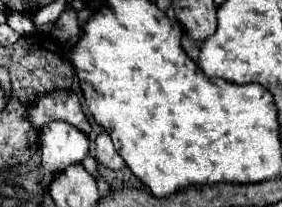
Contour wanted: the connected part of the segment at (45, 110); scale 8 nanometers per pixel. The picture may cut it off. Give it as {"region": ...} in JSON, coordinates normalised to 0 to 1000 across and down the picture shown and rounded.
{"region":[[[199,430],[149,459],[113,517],[99,527],[99,585],[142,623],[184,575],[220,575],[298,643],[319,643],[319,594],[291,536],[284,478],[262,478],[262,440],[248,430]]]}

